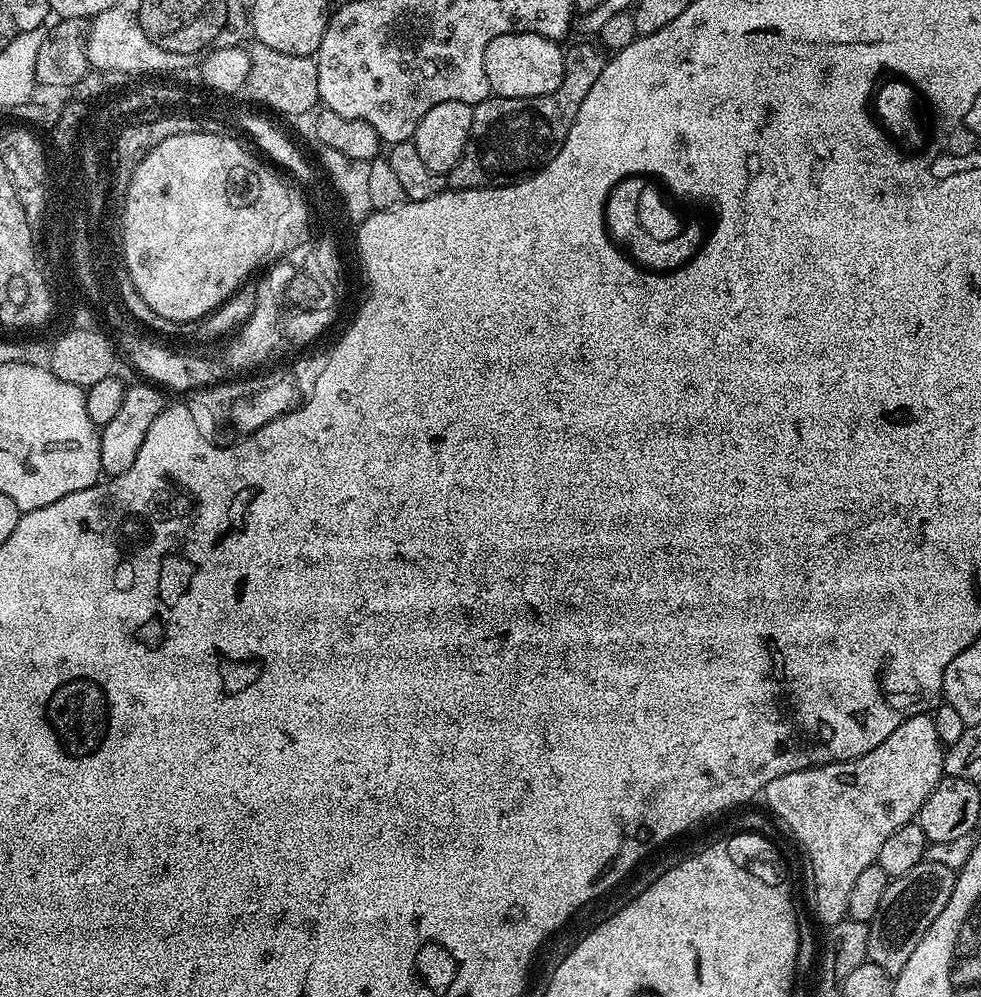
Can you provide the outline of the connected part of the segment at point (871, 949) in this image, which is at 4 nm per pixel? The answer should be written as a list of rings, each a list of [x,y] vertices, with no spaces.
[[[921,862],[904,876],[897,876],[891,881],[882,898],[876,917],[868,924],[868,960],[882,966],[886,974],[895,978],[906,966],[914,946],[930,930],[934,918],[946,906],[952,893],[954,872],[944,864]]]

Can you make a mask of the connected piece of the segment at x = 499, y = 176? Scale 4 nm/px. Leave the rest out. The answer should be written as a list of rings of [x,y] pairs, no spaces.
[[[580,42],[564,53],[565,73],[561,85],[553,93],[538,97],[506,98],[489,95],[473,107],[473,122],[462,156],[450,173],[452,188],[501,188],[517,184],[536,172],[541,172],[562,150],[570,126],[574,126],[582,98],[590,94],[590,86],[598,82],[606,63],[603,47],[592,42]]]

